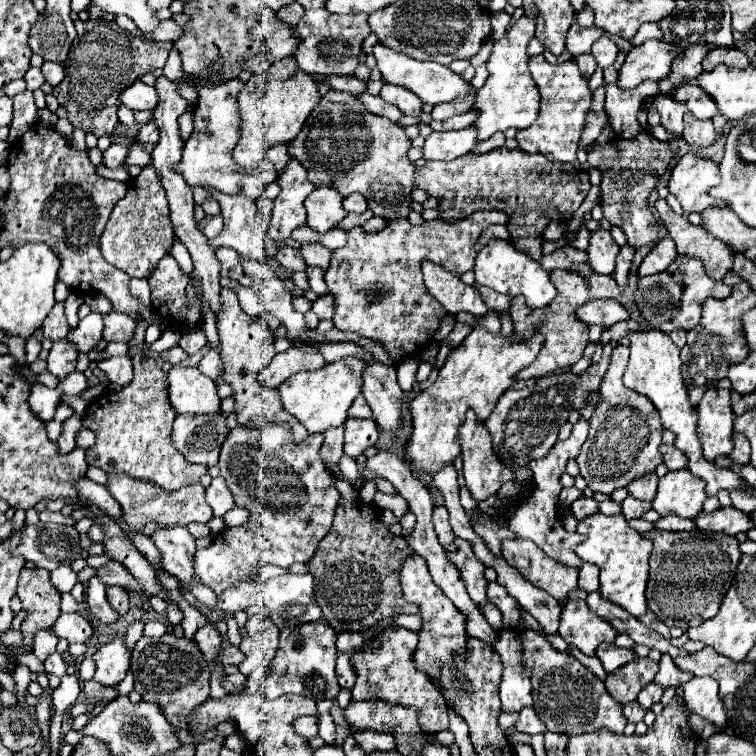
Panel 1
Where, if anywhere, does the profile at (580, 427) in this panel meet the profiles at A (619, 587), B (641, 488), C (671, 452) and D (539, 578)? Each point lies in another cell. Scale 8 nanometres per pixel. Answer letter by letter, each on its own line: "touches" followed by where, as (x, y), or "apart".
A: touches (584, 559)
B: apart
C: apart
D: touches (551, 557)

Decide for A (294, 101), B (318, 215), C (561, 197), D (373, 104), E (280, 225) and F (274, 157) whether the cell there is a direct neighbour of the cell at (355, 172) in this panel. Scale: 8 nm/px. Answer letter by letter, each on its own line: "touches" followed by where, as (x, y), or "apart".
A: touches (302, 128)
B: touches (332, 187)
C: touches (413, 178)
D: touches (374, 113)
E: touches (306, 171)
F: touches (287, 152)

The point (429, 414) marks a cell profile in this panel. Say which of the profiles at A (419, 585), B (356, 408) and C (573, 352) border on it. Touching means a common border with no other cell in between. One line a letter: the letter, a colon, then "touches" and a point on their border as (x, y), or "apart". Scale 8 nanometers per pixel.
A: apart
B: apart
C: touches (536, 356)

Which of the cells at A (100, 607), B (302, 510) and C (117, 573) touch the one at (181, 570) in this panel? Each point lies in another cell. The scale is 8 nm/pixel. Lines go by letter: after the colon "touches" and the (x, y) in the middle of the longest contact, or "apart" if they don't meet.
A: apart
B: touches (194, 568)
C: apart

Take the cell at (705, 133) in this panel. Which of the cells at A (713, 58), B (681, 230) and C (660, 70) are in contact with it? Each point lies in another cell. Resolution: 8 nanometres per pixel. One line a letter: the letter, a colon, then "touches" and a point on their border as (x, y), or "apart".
A: apart
B: apart
C: apart

